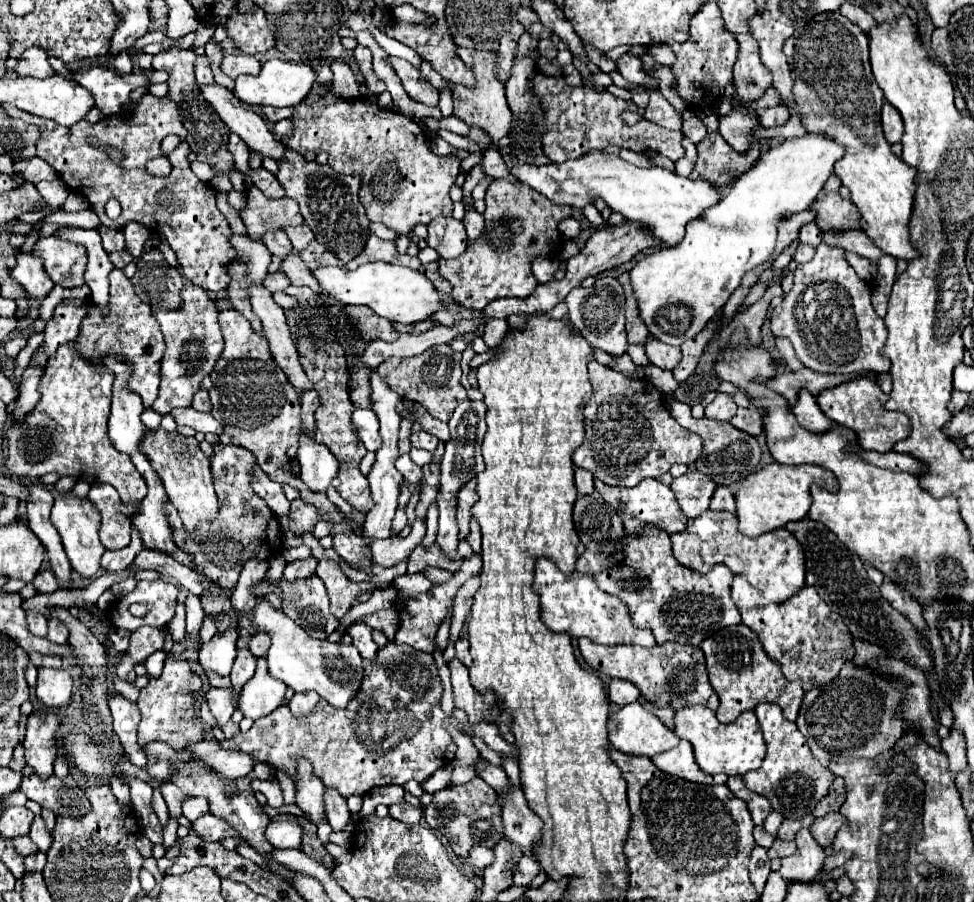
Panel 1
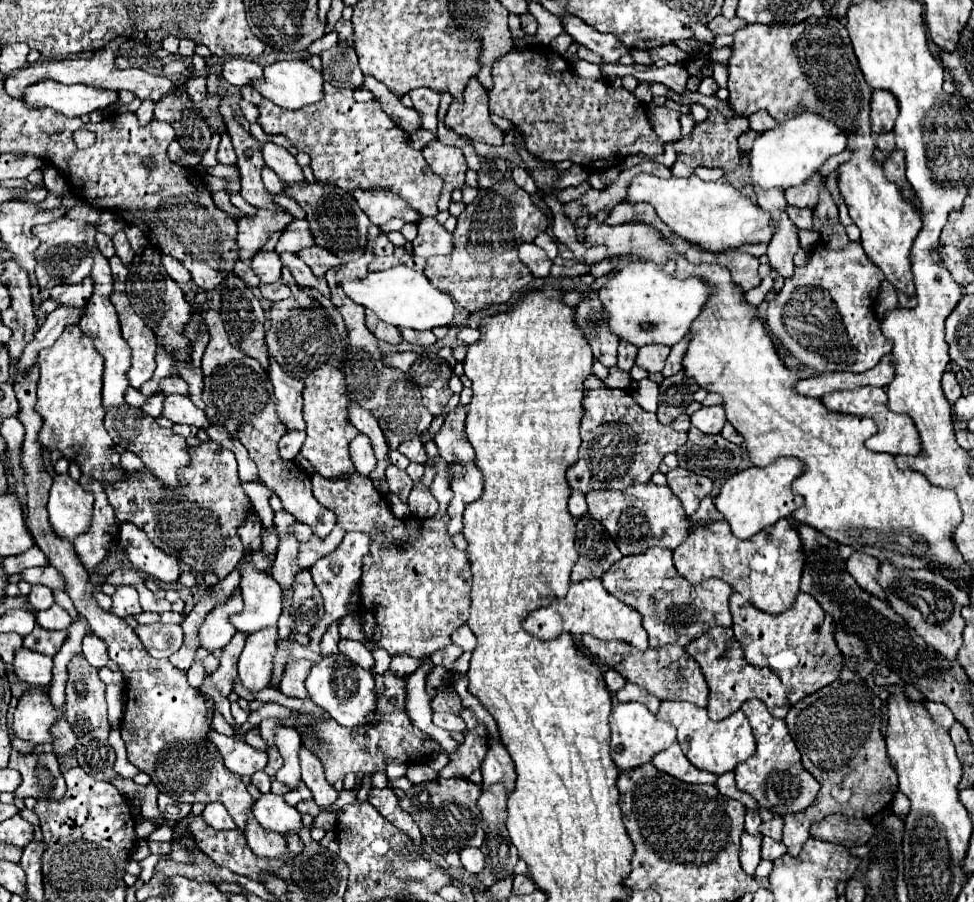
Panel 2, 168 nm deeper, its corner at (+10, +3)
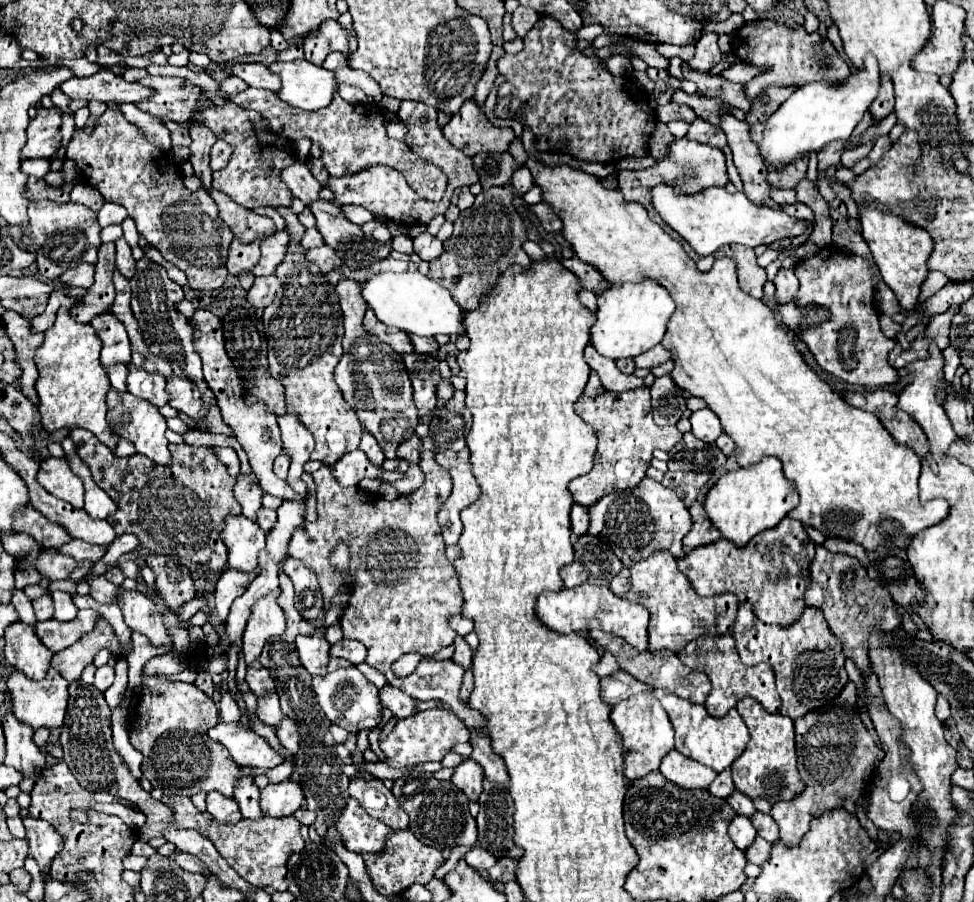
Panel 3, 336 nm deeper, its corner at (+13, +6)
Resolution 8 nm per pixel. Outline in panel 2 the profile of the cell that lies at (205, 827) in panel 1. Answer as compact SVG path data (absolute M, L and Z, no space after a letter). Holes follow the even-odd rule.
M209 803L203 811L203 819L215 829L235 829L237 827L221 803Z

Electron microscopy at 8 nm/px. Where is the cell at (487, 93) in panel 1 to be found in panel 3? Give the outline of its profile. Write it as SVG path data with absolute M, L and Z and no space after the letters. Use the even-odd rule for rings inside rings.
M470 98L462 104L458 114L442 128L444 136L468 156L478 152L504 152L514 140L512 128L494 126L482 108Z

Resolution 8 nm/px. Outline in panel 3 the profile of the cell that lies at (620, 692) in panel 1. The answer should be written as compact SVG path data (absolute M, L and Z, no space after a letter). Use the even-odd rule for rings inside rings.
M604 652L602 660L594 666L594 672L596 672L600 678L612 676L612 674L614 674L614 672L618 672L618 670L620 670L620 666L618 666L618 662L614 660L614 656L612 656L610 652Z

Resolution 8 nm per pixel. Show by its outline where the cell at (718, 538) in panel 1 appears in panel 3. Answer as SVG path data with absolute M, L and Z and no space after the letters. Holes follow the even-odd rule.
M782 518L778 526L760 532L746 546L738 548L728 538L706 544L680 556L678 570L690 580L700 596L732 592L740 602L748 602L752 612L764 624L790 626L804 610L804 592L810 584L810 560L816 544L804 530L804 524L792 518Z

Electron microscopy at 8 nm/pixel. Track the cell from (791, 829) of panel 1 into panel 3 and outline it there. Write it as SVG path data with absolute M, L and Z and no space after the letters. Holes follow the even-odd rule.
M756 812L756 816L752 816L752 824L754 824L758 836L762 836L764 840L772 840L772 842L778 840L778 824L774 822L774 818L770 814Z

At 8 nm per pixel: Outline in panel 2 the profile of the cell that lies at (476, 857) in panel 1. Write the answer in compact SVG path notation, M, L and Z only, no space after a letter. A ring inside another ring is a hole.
M463 849L461 851L461 863L469 873L477 875L485 867L485 857L483 857L483 853L479 849Z

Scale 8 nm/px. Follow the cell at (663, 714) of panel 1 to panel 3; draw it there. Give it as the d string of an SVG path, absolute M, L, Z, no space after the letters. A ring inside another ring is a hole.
M616 672L614 676L608 676L606 680L602 680L602 700L610 706L618 704L620 700L626 700L634 694L640 692L652 692L654 688L636 680L634 676L630 676L628 672Z

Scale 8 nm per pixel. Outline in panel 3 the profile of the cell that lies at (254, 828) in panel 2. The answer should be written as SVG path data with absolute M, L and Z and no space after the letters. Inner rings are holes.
M240 772L238 788L234 792L234 800L238 802L244 820L258 820L262 816L262 810L258 808L258 792L260 790L256 788L252 776L246 776Z

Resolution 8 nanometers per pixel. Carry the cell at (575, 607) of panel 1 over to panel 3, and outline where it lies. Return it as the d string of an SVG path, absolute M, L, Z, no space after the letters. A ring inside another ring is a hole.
M578 584L576 588L564 588L560 592L542 592L538 596L538 602L536 602L536 616L546 628L550 628L558 634L586 632L586 630L598 628L602 632L624 638L636 650L646 650L648 648L646 626L648 626L648 620L650 620L650 612L642 604L636 604L636 602L624 600L620 596L614 596L608 590L608 586Z

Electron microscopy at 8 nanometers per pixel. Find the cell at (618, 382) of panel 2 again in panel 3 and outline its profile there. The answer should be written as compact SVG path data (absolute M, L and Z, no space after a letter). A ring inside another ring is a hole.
M592 372L592 374L590 374L590 380L588 380L586 388L584 388L584 394L588 394L588 396L598 396L598 394L602 394L604 390L606 390L606 388L600 384L598 376Z

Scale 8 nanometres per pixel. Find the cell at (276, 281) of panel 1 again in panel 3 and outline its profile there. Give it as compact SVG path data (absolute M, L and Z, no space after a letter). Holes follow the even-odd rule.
M276 232L274 236L268 236L266 240L262 240L262 256L258 260L258 264L254 266L254 274L256 276L268 276L274 274L276 266L284 260L286 254L286 246L288 246L288 232Z

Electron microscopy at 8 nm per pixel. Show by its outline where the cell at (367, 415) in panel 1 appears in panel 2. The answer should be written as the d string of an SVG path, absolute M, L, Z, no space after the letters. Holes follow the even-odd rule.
M357 435L351 441L351 461L355 465L355 471L365 475L365 477L375 469L377 459L375 459L371 443L369 443L369 439L365 435Z

